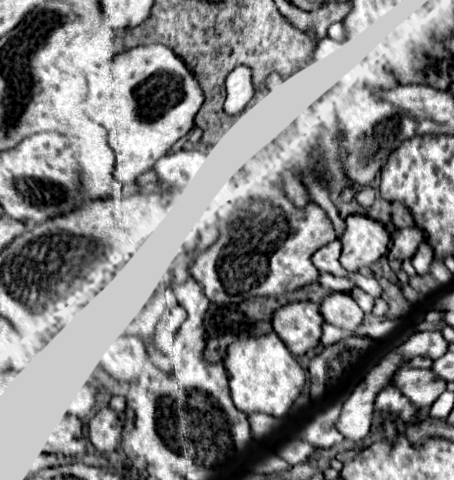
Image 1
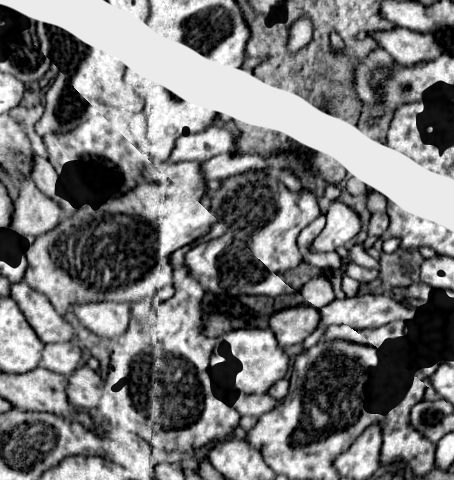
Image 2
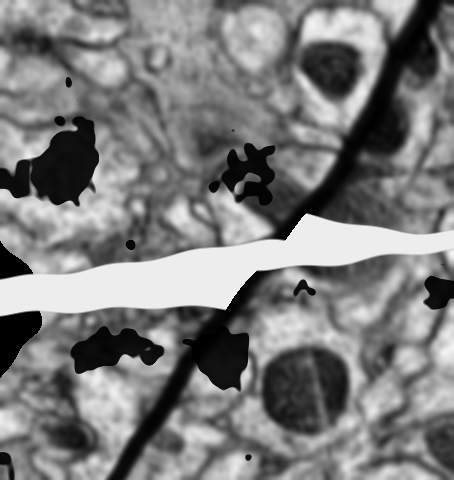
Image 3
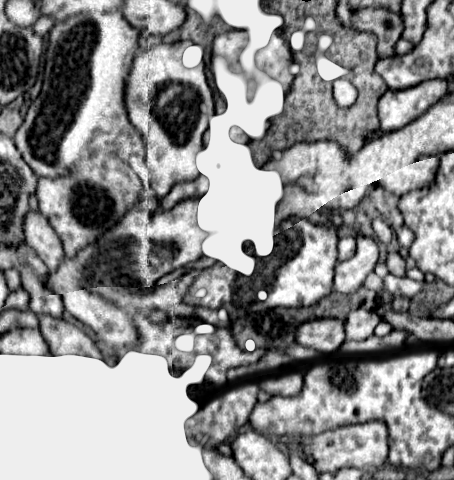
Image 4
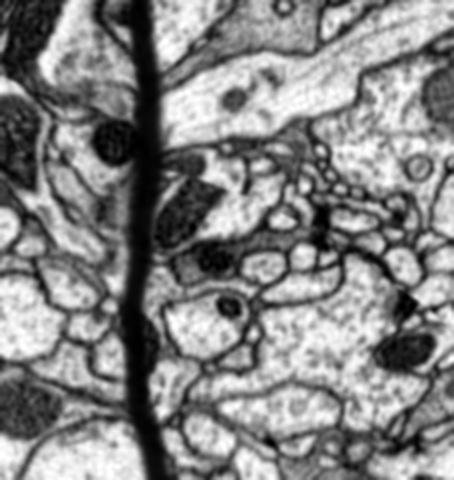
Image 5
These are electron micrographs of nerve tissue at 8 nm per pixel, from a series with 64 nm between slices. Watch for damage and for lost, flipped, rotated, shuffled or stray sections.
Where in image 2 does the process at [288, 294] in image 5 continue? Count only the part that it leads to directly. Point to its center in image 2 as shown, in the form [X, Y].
[364, 313]

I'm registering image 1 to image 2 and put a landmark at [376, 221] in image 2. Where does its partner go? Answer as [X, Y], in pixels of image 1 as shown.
[399, 239]

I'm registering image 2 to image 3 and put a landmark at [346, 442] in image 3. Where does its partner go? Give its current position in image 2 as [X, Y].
[134, 442]

